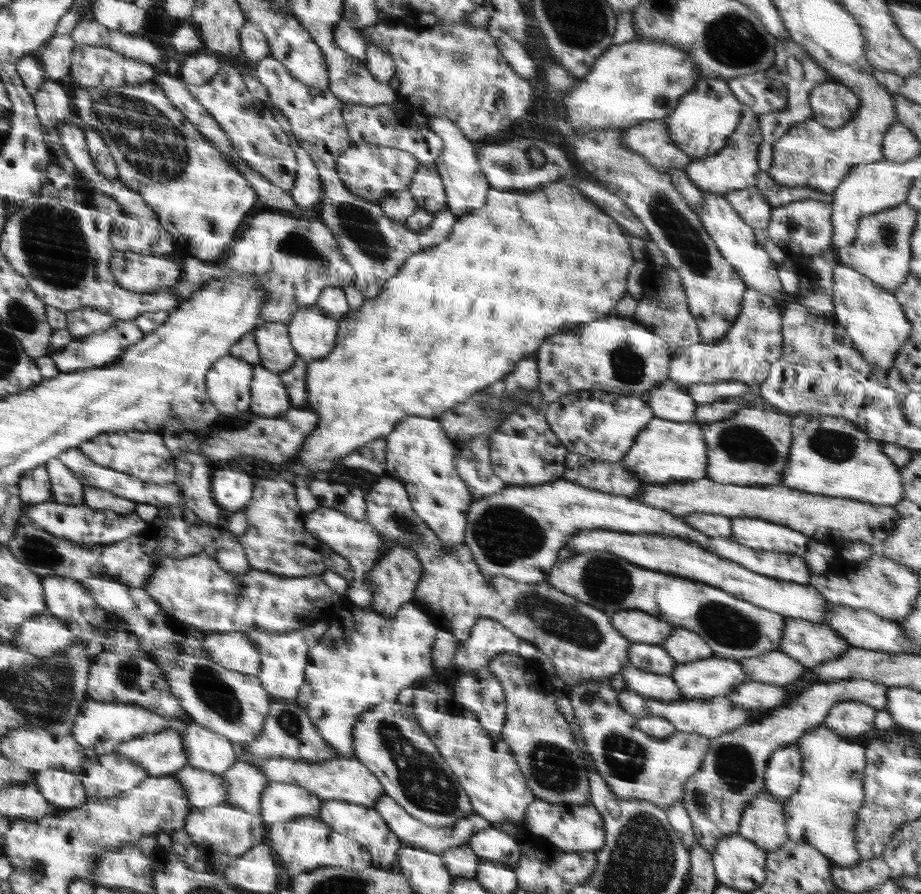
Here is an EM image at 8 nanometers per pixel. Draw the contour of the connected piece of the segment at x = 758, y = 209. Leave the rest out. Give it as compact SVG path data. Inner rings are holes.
M750 186L750 188L726 193L724 196L745 223L753 229L766 230L772 220L773 207L766 202L758 189Z

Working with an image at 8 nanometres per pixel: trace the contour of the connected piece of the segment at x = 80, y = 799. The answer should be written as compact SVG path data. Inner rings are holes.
M62 768L35 771L34 784L44 799L60 808L71 809L89 801L82 778L74 771Z

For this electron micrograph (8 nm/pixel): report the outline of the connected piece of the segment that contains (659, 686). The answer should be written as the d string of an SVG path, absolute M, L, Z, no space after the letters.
M628 663L620 674L626 681L625 689L635 691L636 694L645 698L654 698L660 701L683 700L680 687L676 686L675 680L670 675L654 674L639 670Z

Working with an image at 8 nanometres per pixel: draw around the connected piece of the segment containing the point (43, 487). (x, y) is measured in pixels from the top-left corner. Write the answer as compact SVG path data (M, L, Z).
M46 464L23 473L23 478L19 482L19 498L24 504L36 504L51 500L53 497L54 491L51 489Z

